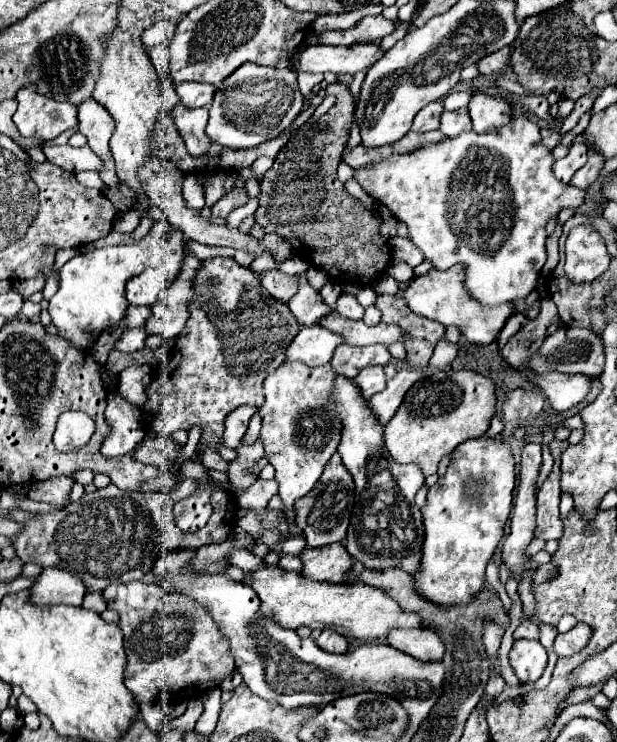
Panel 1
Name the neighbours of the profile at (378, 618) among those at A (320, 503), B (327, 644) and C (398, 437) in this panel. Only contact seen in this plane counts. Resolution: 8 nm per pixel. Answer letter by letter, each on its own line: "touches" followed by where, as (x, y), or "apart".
A: apart
B: touches (335, 631)
C: apart

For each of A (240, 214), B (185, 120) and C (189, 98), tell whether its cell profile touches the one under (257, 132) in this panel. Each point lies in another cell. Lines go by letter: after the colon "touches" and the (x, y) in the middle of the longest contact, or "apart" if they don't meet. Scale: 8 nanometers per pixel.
A: apart
B: touches (206, 125)
C: touches (213, 96)

